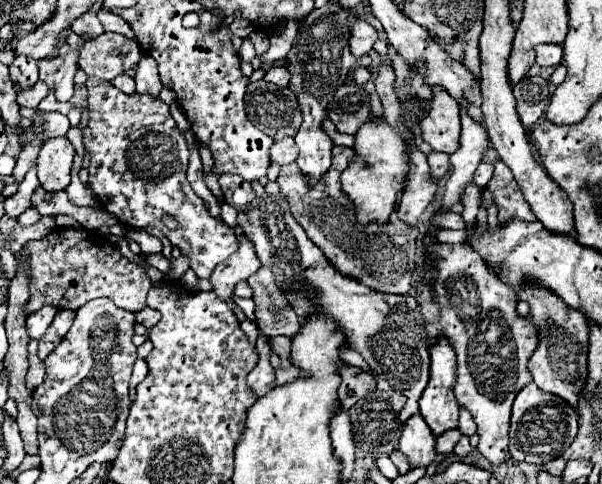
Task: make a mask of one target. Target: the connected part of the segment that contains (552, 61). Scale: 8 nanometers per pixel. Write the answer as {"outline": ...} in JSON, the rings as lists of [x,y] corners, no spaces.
{"outline":[[[536,45],[536,63],[540,67],[554,67],[562,61],[562,45]]]}

